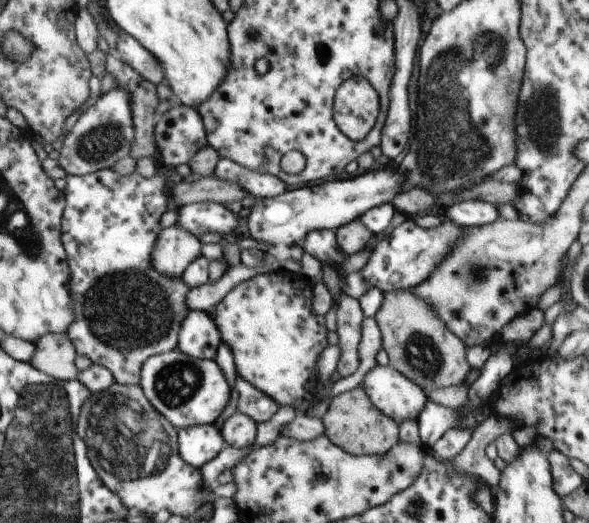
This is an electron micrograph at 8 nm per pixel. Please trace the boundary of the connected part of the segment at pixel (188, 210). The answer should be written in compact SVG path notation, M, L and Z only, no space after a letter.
M190 203L177 207L176 211L179 214L177 224L198 238L206 232L217 232L222 237L234 234L238 226L238 214L220 203Z

